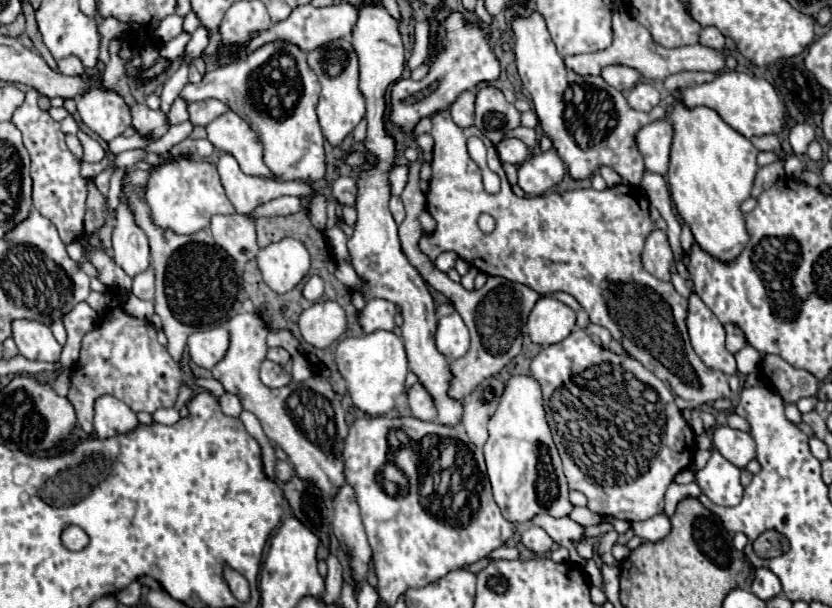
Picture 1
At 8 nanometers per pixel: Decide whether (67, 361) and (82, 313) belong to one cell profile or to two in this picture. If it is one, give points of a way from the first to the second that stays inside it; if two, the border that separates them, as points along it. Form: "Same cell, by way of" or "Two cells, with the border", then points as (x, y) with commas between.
Same cell, by way of (75, 318)

